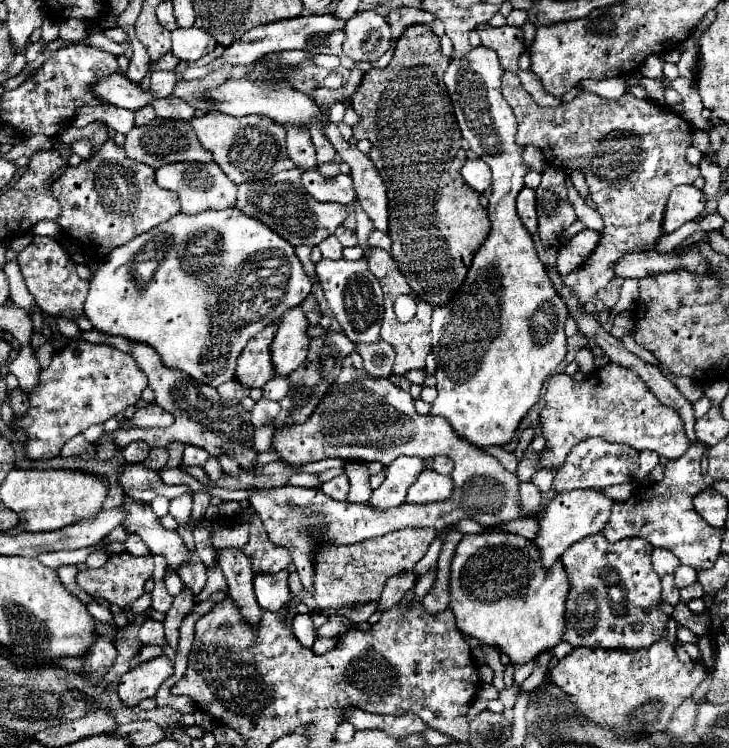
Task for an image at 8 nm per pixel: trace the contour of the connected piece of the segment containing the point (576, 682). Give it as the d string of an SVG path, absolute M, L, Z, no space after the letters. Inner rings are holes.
M661 638L657 644L649 648L641 648L637 652L633 650L605 650L605 648L573 648L571 654L559 660L559 664L549 672L551 680L573 698L579 712L583 712L587 718L597 722L599 726L617 728L621 732L661 732L667 728L673 712L679 708L679 704L689 698L695 688L703 682L707 676L707 670L701 662L687 662L683 664L677 654L673 652L673 646Z

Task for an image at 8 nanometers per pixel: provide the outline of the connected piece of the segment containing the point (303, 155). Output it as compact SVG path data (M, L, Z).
M287 128L287 152L297 166L315 166L315 148L307 130Z

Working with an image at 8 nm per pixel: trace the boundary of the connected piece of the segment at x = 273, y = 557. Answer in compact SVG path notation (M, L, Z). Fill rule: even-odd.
M249 506L245 512L241 512L245 518L249 514L253 514L253 524L251 524L251 534L249 534L249 542L245 544L243 552L253 560L253 572L279 572L283 568L287 568L291 564L291 554L281 548L275 546L269 538L267 532L261 524L261 520L257 518L255 510Z

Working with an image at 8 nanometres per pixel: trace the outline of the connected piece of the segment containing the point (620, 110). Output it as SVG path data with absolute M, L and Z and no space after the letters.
M511 70L503 72L501 92L517 118L517 144L533 144L545 150L545 160L551 166L575 166L581 170L597 212L603 218L605 228L597 248L577 272L563 278L577 292L581 304L585 304L613 278L613 264L621 254L651 250L657 238L663 236L661 222L669 192L675 186L693 184L701 176L699 166L689 164L685 158L693 144L693 128L679 114L665 112L667 108L635 98L631 92L625 92L617 100L581 92L569 104L543 108Z

